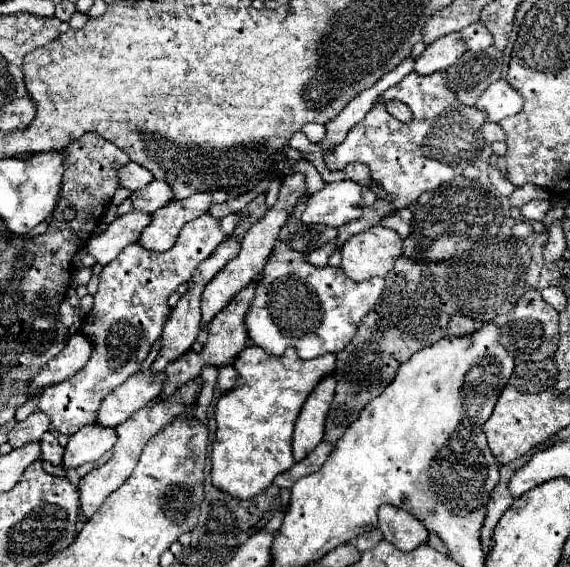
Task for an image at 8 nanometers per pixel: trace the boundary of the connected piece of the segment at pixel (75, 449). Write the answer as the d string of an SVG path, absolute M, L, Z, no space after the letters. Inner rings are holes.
M89 424L69 438L61 466L69 470L87 462L95 462L113 448L115 440L117 432L113 428L97 428L97 424Z

